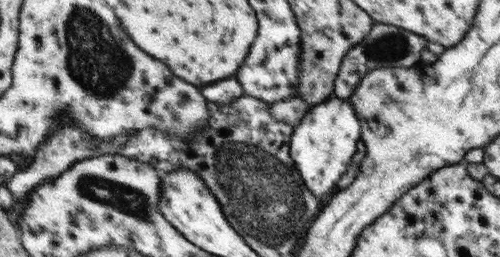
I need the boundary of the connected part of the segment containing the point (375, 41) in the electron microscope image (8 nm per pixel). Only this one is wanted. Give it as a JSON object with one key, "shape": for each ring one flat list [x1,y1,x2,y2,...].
{"shape":[[375,23,373,31,369,32,361,43,350,49,347,61,343,61,343,73,339,73,339,81,335,81,333,95,347,100,353,95,361,78,372,70,413,67,415,63,421,62,421,52,427,47,428,42,424,37,394,25]]}

